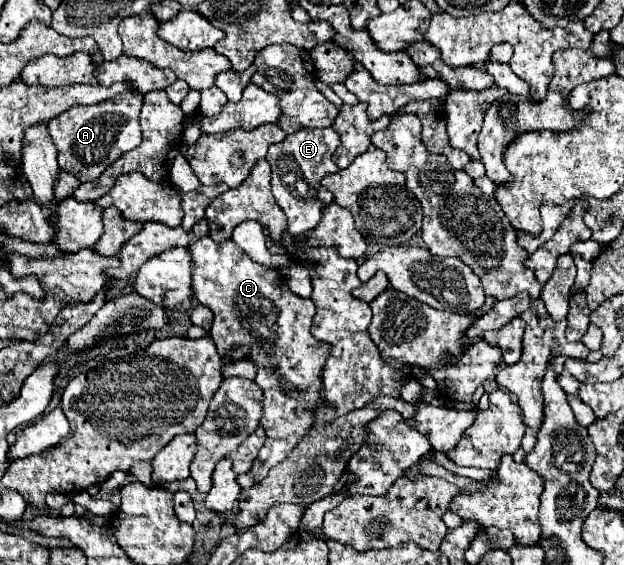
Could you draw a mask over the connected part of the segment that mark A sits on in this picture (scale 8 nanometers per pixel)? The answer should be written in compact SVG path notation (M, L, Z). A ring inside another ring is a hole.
M123 93L115 101L103 101L89 107L71 107L55 117L47 129L51 141L59 151L59 167L65 173L73 173L81 183L95 181L115 159L141 145L139 109L143 103L141 93Z

